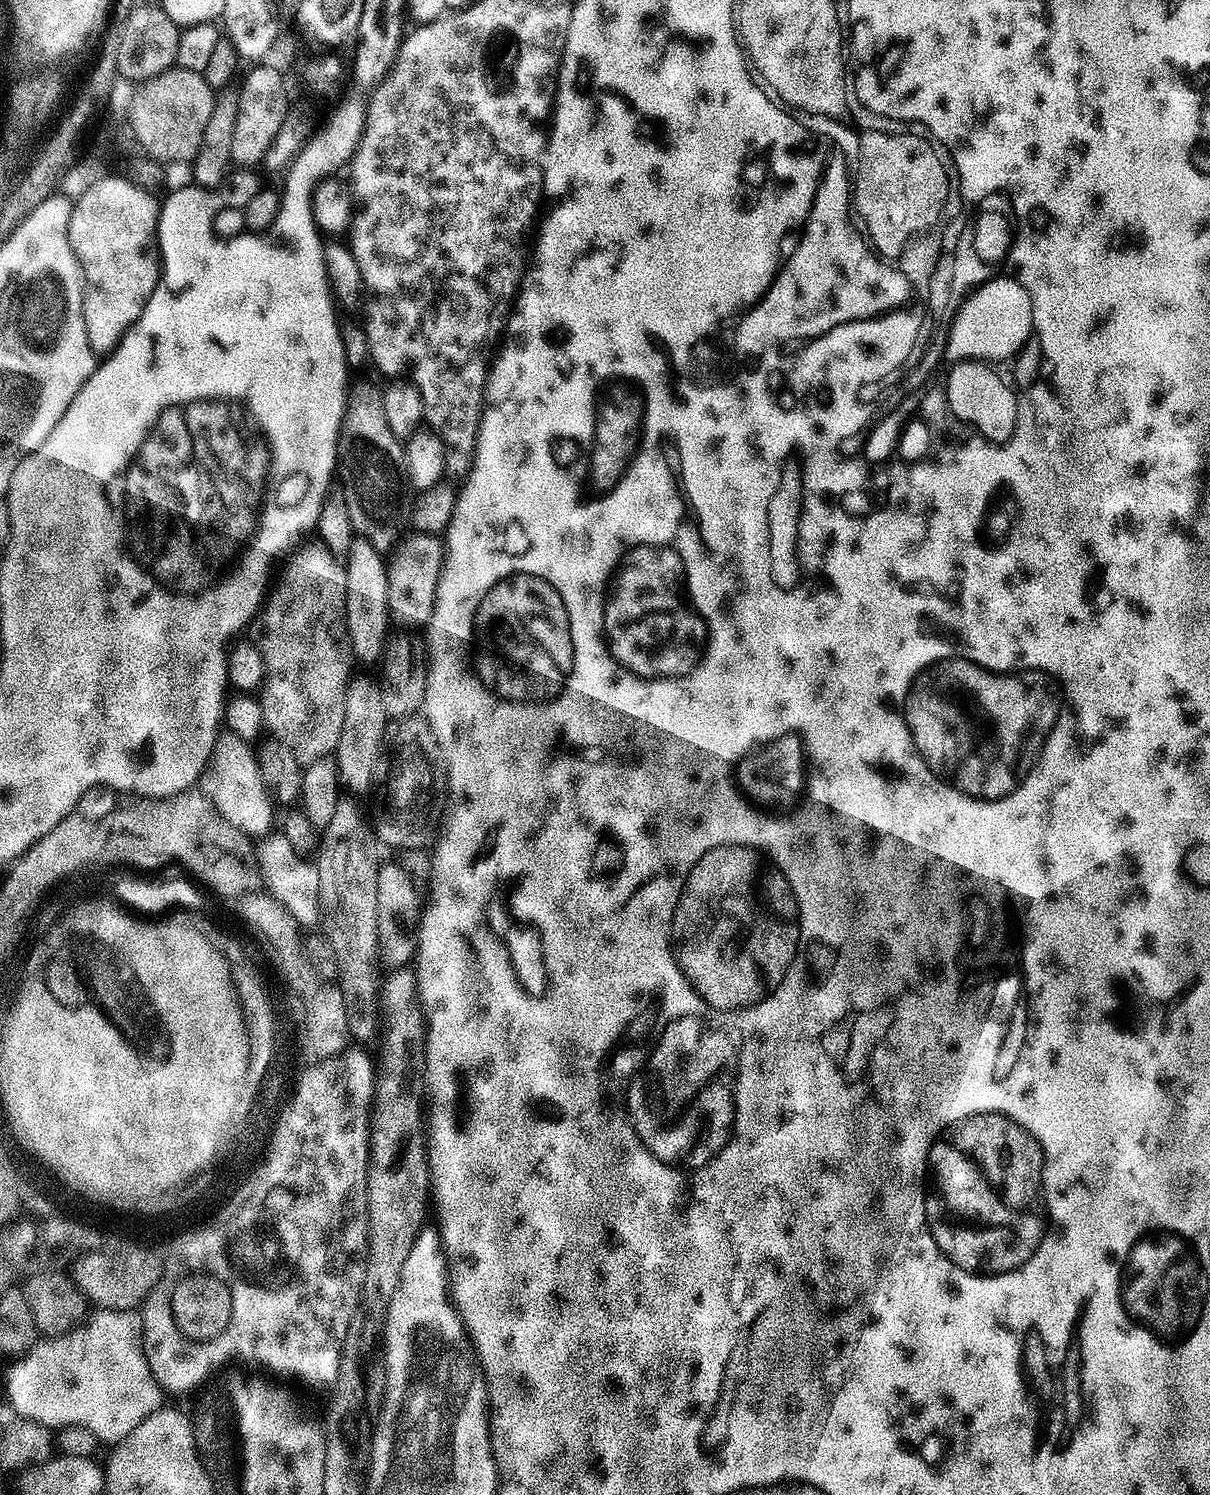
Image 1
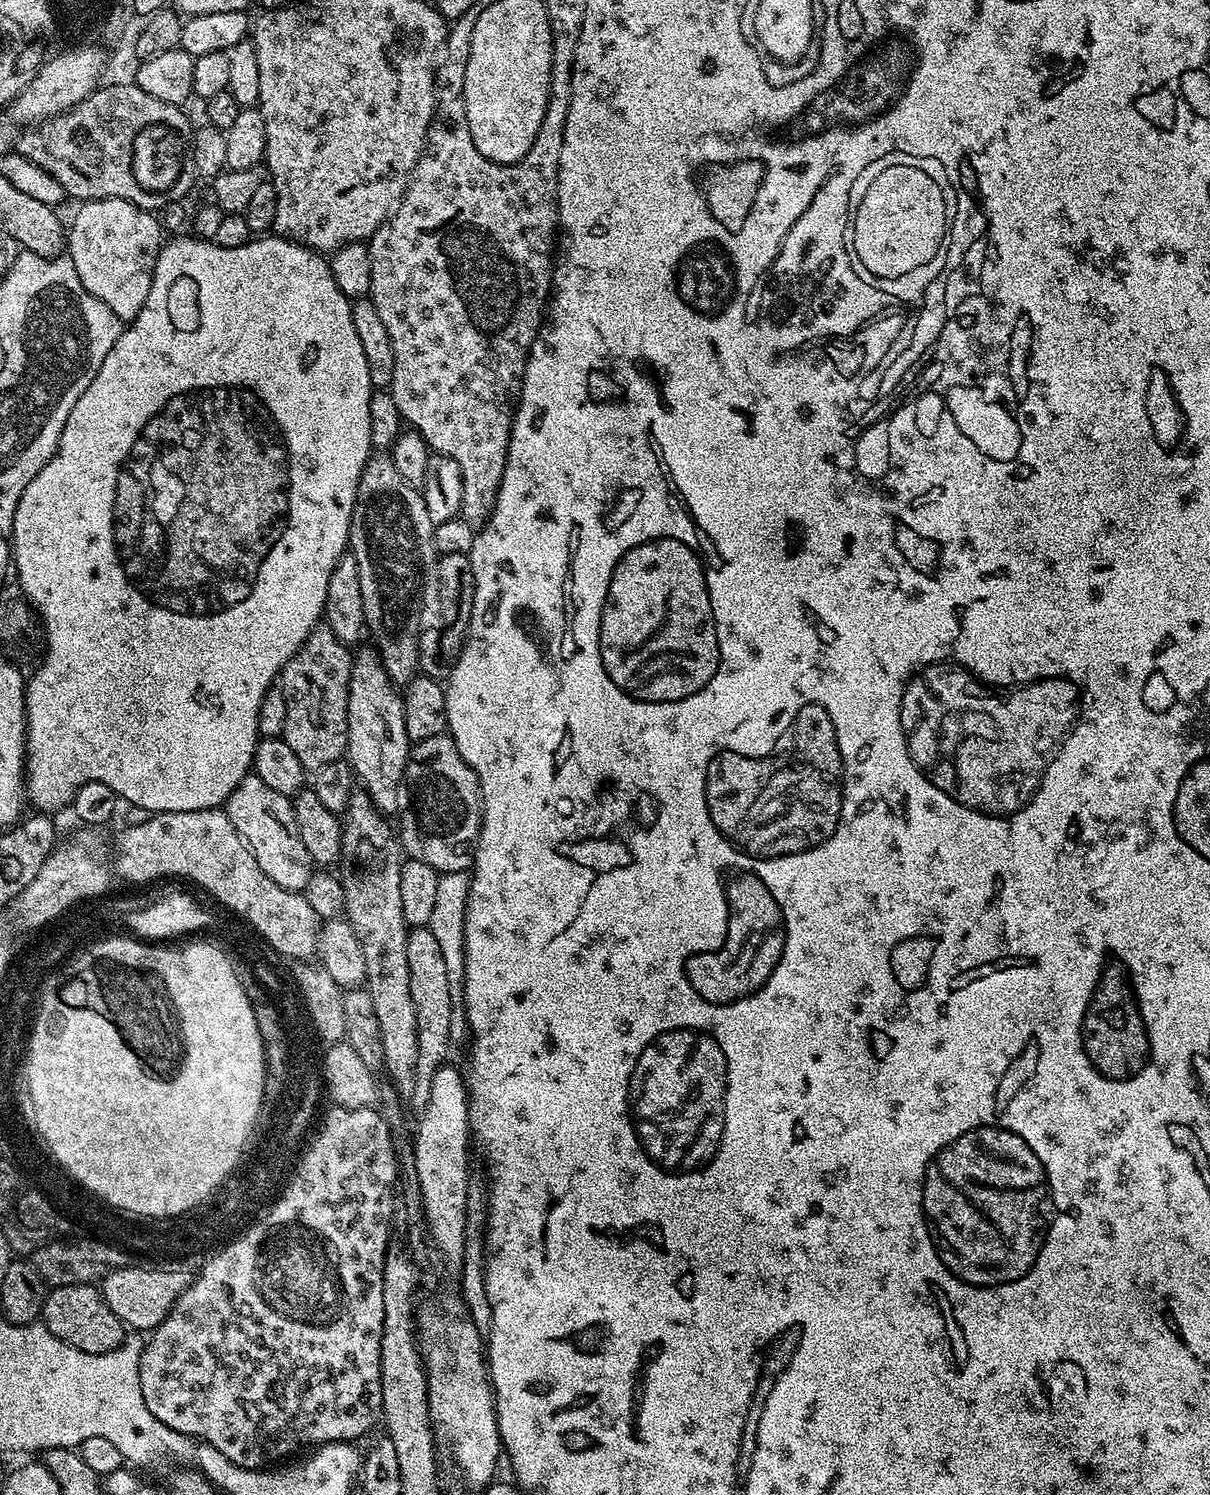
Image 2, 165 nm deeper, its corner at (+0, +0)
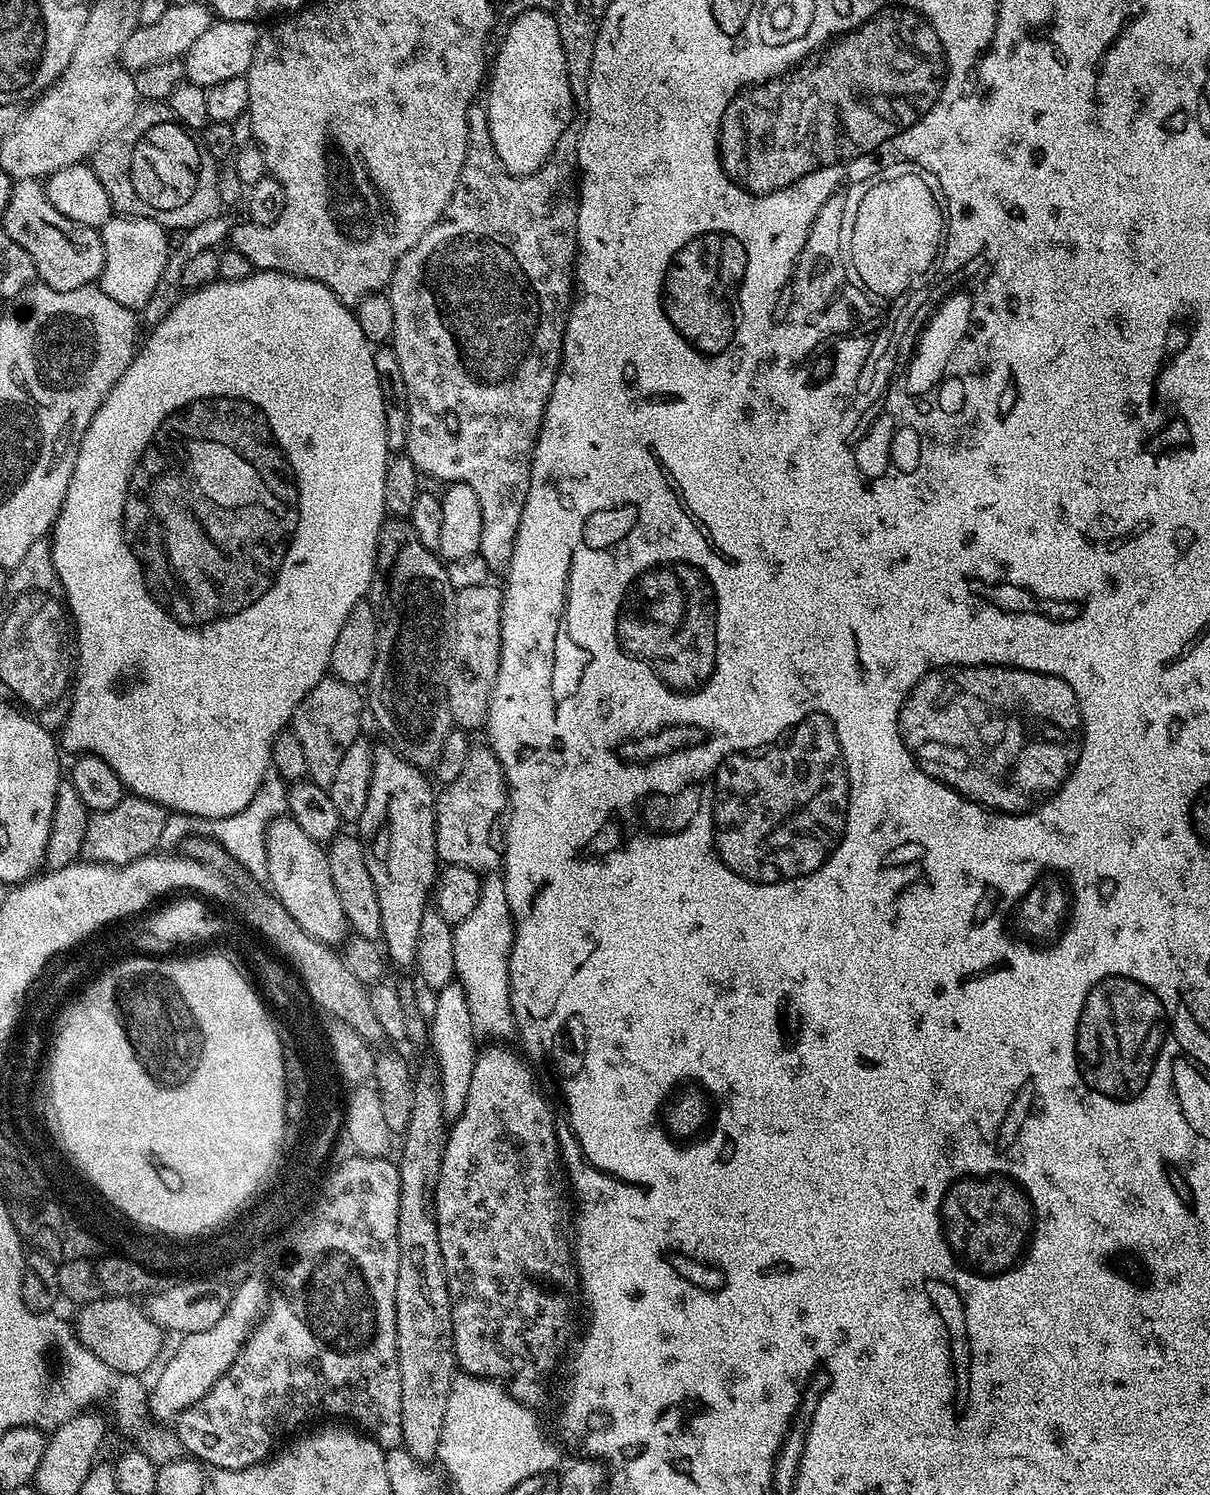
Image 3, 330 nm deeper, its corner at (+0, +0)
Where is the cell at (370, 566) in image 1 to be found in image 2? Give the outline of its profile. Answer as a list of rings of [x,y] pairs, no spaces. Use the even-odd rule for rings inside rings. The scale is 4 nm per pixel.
[[[361,647],[361,652],[357,651],[352,658],[346,759],[352,765],[359,787],[368,793],[376,810],[381,814],[389,814],[388,812],[395,813],[400,806],[410,741],[401,689],[392,683],[375,647],[367,647]]]

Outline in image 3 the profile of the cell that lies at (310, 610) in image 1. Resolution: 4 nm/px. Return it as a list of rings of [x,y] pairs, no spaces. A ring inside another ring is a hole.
[[[329,674],[302,698],[292,716],[290,730],[298,738],[303,752],[306,754],[308,767],[307,779],[311,783],[328,788],[334,782],[334,774],[346,750],[354,746],[356,740],[361,739],[360,715],[365,715],[366,700],[361,689],[355,684],[347,684]]]

